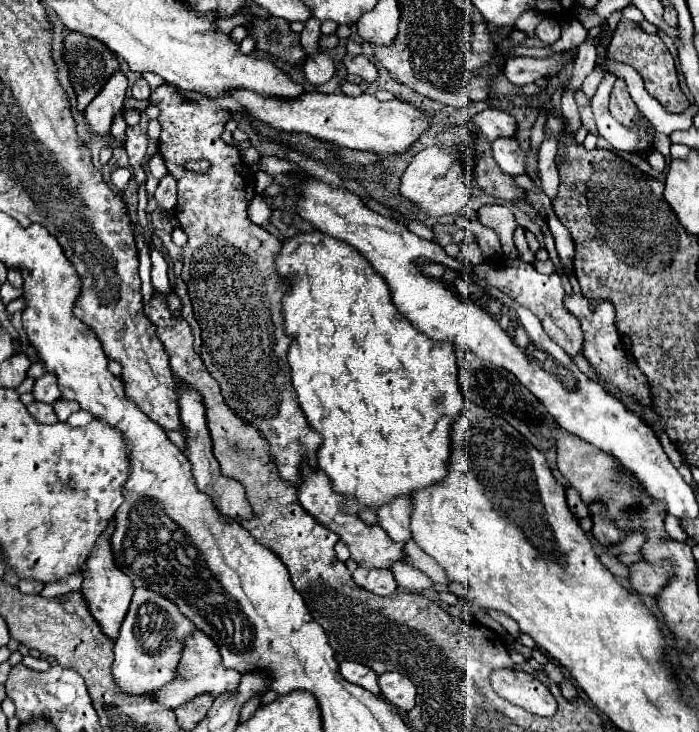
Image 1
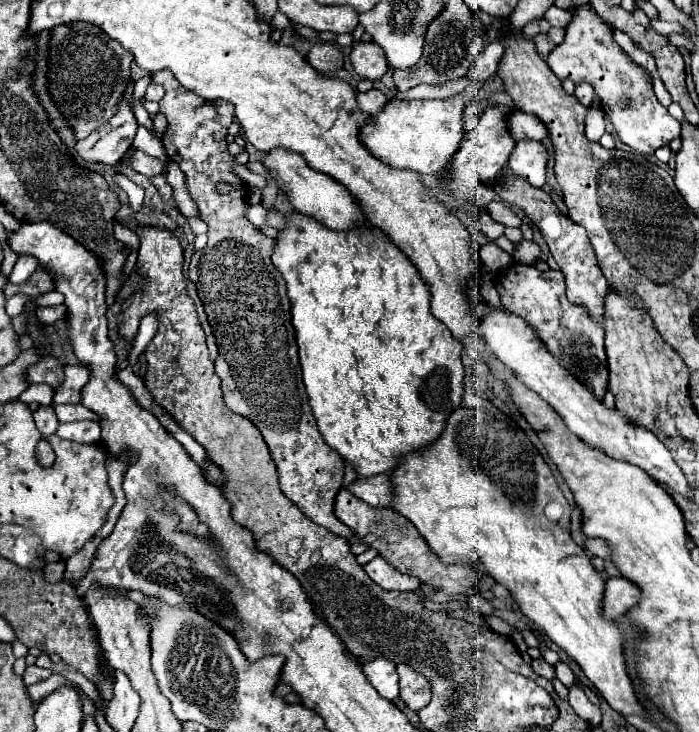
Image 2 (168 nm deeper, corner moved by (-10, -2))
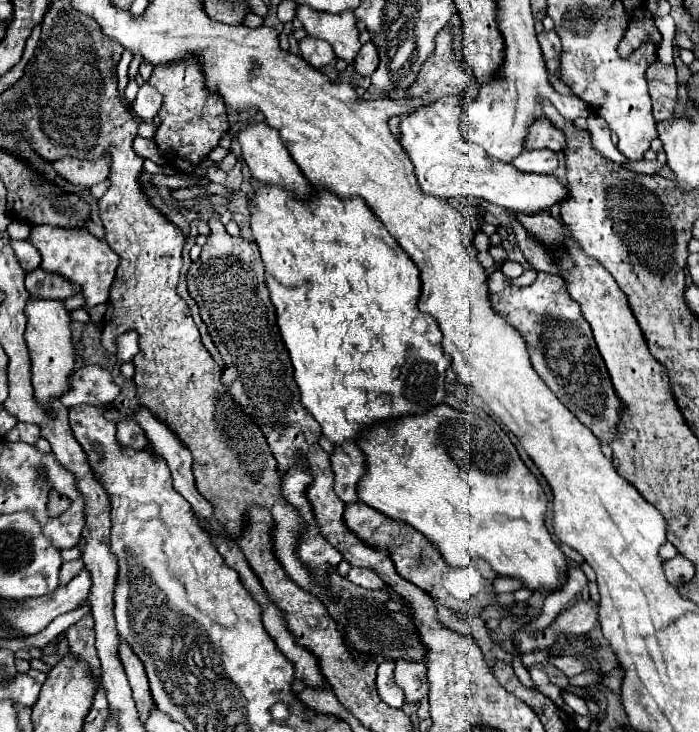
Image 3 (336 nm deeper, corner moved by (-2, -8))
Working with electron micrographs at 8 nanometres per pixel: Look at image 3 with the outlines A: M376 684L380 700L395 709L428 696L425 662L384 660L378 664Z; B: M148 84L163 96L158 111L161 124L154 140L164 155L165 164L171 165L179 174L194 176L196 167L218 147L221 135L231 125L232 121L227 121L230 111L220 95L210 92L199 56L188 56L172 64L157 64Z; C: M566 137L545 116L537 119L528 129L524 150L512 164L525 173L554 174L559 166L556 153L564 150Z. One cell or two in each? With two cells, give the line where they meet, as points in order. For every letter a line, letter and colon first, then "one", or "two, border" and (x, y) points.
A: two, border (395, 662), (393, 666), (394, 681), (403, 691), (406, 703)
B: one
C: two, border (524, 149), (545, 147), (555, 154)

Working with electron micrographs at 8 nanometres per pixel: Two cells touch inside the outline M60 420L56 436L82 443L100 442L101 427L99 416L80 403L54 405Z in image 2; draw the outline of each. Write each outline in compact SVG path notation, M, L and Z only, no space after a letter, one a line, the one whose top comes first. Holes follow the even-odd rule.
M80 403L54 405L55 414L60 422L92 420L99 422L99 416Z
M92 420L60 422L56 436L82 443L100 442L101 427Z

